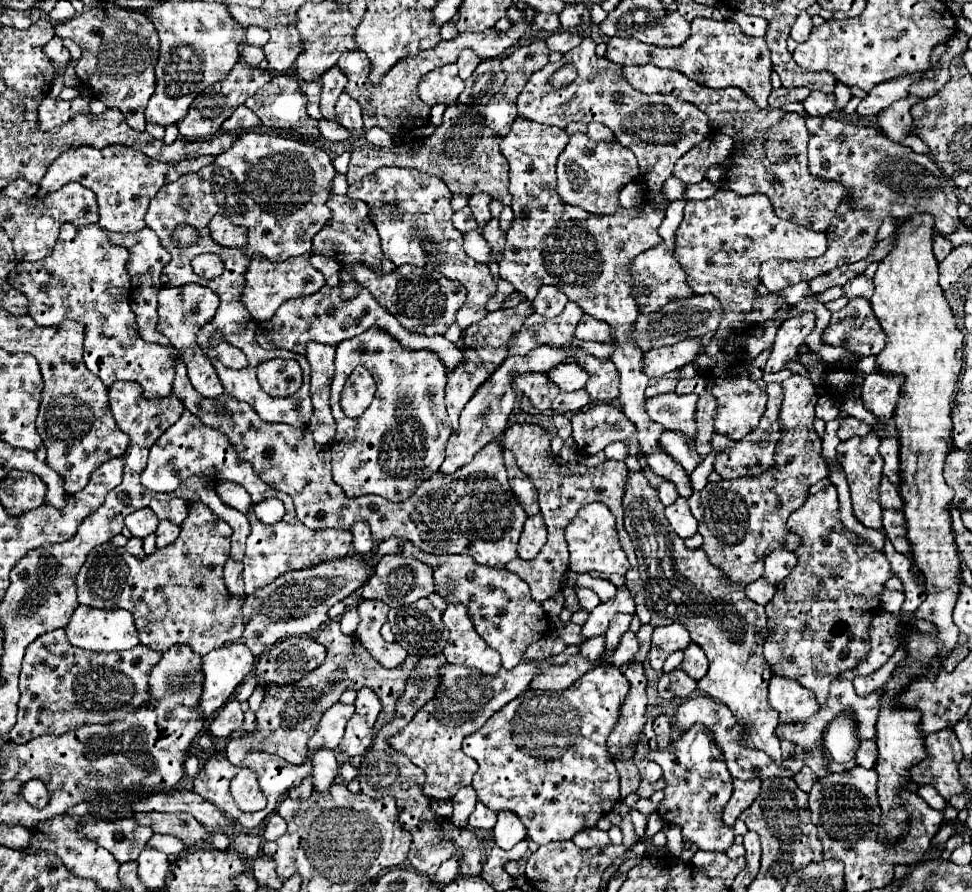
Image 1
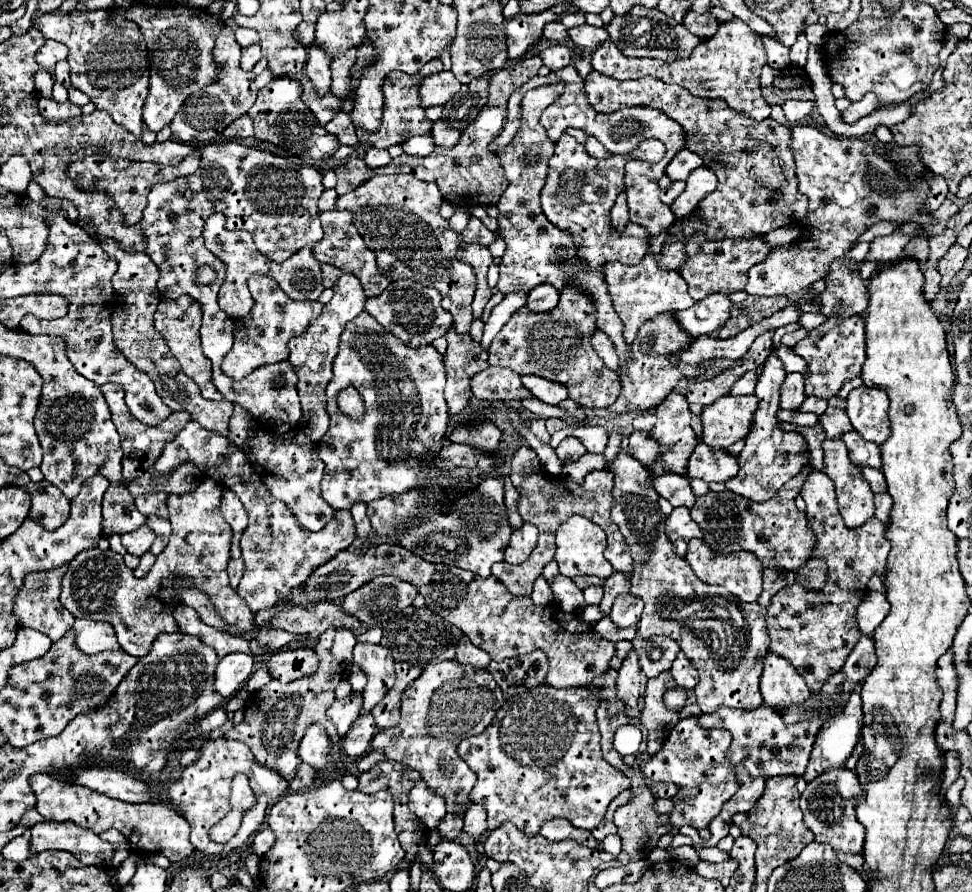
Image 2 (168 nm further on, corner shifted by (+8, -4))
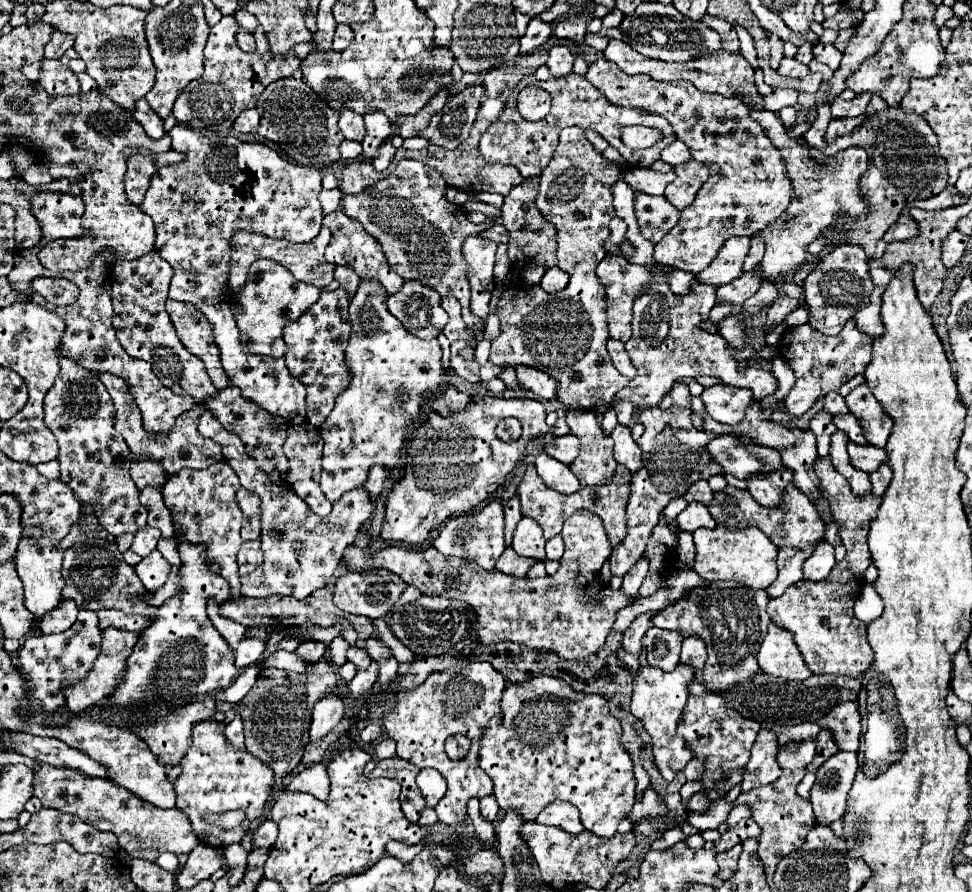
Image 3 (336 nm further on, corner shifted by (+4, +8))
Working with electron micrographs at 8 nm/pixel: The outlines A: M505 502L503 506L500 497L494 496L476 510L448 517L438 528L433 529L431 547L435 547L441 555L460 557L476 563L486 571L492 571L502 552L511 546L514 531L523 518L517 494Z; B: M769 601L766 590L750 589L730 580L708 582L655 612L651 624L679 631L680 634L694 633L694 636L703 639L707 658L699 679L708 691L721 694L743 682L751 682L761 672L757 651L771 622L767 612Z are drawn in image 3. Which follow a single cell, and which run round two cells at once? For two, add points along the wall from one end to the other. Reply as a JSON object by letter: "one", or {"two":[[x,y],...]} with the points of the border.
{"A":{"two":[[503,506],[504,539],[507,545]]},"B":"one"}

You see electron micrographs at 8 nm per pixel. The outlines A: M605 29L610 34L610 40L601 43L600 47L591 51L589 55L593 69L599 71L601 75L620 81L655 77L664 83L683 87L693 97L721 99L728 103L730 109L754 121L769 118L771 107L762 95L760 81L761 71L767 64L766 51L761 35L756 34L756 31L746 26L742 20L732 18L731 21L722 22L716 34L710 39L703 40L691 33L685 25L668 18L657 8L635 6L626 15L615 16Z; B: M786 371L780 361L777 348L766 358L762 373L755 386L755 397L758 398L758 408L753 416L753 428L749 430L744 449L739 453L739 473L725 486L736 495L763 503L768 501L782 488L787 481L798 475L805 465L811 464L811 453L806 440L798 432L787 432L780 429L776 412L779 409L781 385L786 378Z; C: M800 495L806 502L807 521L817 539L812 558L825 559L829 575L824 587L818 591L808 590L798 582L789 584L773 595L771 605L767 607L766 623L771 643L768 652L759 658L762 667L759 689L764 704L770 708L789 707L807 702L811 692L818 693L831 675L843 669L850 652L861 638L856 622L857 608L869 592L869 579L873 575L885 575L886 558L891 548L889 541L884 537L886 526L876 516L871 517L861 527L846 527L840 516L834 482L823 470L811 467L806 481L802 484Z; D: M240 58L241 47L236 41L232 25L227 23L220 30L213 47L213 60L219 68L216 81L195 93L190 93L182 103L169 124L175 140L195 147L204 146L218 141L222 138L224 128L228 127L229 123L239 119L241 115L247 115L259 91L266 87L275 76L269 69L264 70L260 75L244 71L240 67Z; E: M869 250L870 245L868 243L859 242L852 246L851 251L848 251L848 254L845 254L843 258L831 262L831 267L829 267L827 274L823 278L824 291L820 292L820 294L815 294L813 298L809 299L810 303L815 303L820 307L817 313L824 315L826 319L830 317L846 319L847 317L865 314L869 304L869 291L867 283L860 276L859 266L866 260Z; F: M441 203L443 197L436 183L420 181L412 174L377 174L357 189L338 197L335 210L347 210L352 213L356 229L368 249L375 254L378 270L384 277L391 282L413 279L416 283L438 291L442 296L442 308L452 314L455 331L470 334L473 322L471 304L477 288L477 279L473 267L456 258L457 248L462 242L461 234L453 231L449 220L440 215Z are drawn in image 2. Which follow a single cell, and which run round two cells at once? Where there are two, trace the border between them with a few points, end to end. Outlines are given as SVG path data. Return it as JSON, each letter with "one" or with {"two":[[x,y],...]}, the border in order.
{"A":{"two":[[610,40],[627,56],[659,58],[668,62],[687,57],[703,40]]},"B":"one","C":{"two":[[769,650],[783,656],[795,668],[810,692]]},"D":"one","E":"one","F":"one"}

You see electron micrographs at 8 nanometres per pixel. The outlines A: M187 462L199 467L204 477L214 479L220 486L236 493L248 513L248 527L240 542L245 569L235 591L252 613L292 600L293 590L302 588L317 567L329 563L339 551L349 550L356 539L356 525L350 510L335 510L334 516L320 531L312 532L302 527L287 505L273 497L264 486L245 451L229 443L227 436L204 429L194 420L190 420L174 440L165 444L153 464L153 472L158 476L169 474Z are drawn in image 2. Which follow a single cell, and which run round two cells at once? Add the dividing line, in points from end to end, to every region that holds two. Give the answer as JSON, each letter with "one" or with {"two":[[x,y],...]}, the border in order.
{"A":"one"}

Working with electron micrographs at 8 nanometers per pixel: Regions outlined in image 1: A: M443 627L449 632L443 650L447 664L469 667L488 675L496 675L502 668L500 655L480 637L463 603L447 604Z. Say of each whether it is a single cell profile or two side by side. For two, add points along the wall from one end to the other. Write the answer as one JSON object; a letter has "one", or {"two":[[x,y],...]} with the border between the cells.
{"A":"one"}

